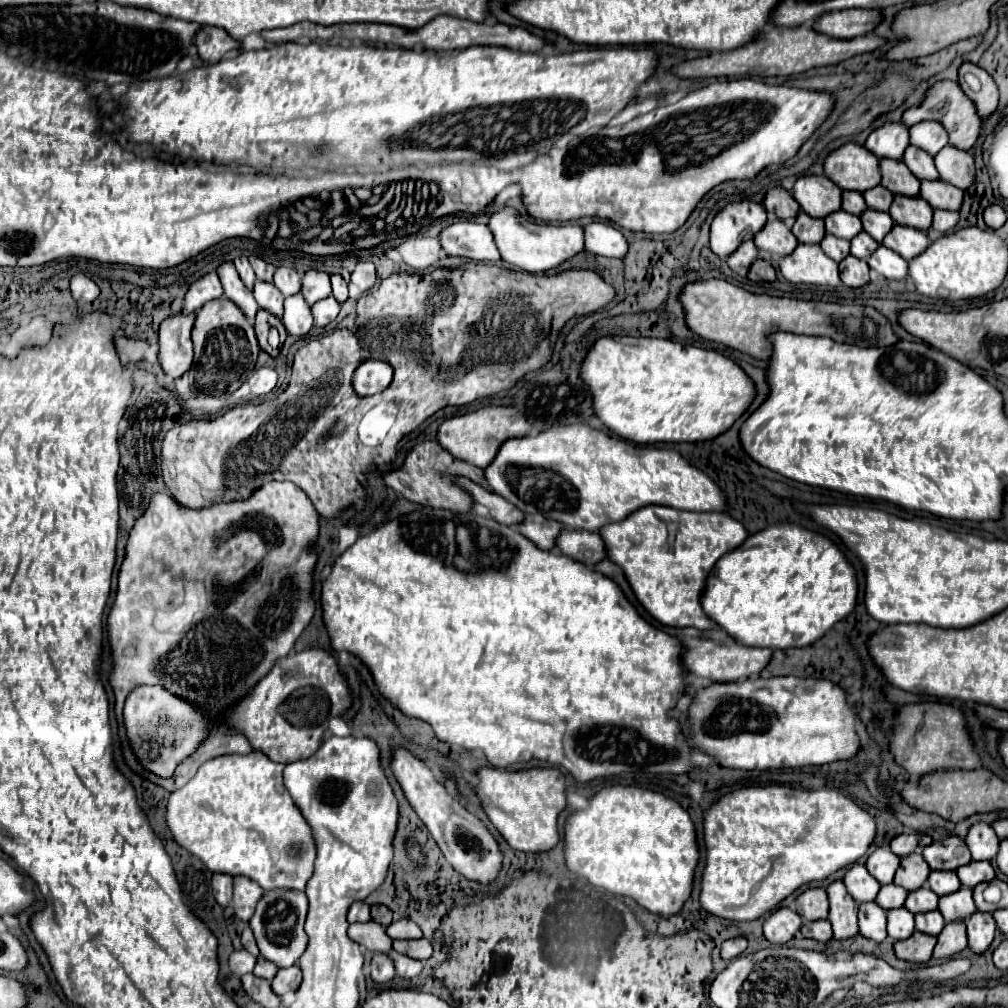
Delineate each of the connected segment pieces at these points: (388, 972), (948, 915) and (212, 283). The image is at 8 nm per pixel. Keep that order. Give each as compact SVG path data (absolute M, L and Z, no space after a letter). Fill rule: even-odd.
M375 953L371 961L371 979L375 983L387 983L395 977L393 961L385 953Z
M957 889L957 893L949 893L939 897L939 911L943 913L945 921L961 921L967 919L975 911L973 891L971 889Z
M215 271L203 275L201 279L197 279L195 283L191 283L191 287L185 293L185 305L183 305L183 313L193 313L199 307L203 307L207 301L211 299L219 299L223 295L223 287L219 283L219 277Z

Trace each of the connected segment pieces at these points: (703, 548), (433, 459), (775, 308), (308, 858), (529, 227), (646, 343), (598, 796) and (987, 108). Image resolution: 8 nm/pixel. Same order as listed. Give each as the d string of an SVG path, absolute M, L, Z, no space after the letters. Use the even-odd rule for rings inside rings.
M645 505L623 521L605 525L599 535L605 543L607 559L623 569L637 601L655 621L667 627L711 629L715 623L705 617L697 597L715 561L739 547L747 531L725 513L691 513L663 505Z
M423 441L423 443L415 445L407 453L403 465L397 471L387 471L383 475L383 481L387 483L387 487L393 487L397 493L401 493L411 503L431 505L431 507L441 507L441 509L465 513L471 507L471 497L465 491L461 491L457 485L453 485L451 475L463 475L463 477L467 477L471 481L477 481L479 485L485 485L485 489L489 489L481 469L469 465L467 461L461 461L461 459L453 457L451 453L447 453L435 441Z
M699 279L695 283L687 283L679 295L679 303L683 307L689 331L701 335L707 341L727 345L763 361L767 361L771 355L767 335L773 331L823 335L839 343L855 343L859 347L887 347L897 343L891 323L873 307L803 301L789 297L773 297L765 293L759 295L745 291L743 287L731 285L725 279Z
M261 751L247 755L221 755L201 765L195 777L181 789L173 791L167 803L167 825L175 841L199 857L213 873L245 875L259 883L263 889L299 889L303 891L313 875L313 863L317 857L313 829L297 805L293 805L283 785L285 763L271 761Z
M503 207L495 213L491 213L487 227L493 233L501 259L527 273L545 273L549 269L559 267L565 259L585 251L581 225L533 223L533 221L527 221L515 207Z
M607 335L597 339L581 363L581 379L593 397L593 411L601 423L635 443L707 441L727 431L749 407L755 387L745 371L717 351L681 345L671 339Z
M611 785L597 791L585 809L571 811L563 825L565 833L565 865L571 873L585 877L591 885L607 889L615 895L627 895L651 913L665 917L677 913L691 893L693 871L699 859L695 827L689 813L663 793L640 785Z
M965 61L959 67L959 85L965 95L975 103L981 119L991 115L999 103L999 91L993 77L979 65Z

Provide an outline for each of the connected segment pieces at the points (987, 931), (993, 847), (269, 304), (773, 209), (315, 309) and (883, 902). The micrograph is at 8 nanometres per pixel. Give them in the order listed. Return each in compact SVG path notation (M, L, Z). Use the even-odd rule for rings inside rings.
M973 913L973 917L969 917L967 921L967 937L969 937L969 947L975 953L983 953L989 949L991 941L993 941L993 933L995 933L995 921L991 917L991 913Z
M975 823L969 827L965 843L975 861L993 861L999 849L999 837L989 823Z
M255 281L253 295L255 295L255 301L259 303L261 309L267 309L267 311L271 311L277 317L283 315L283 299L285 297L283 297L283 293L273 283Z
M773 187L767 191L765 199L763 199L765 209L769 211L769 215L785 221L785 219L793 219L799 211L799 205L795 201L795 197L791 195L791 191L783 189L783 187Z
M333 295L327 297L327 299L317 301L317 303L311 307L311 313L313 313L313 317L315 317L315 325L317 325L317 327L329 325L329 323L335 321L335 317L339 315L339 309L341 309L341 305L339 305L339 301L337 301Z
M889 883L889 885L883 885L883 887L879 889L875 903L877 903L881 909L889 911L889 909L895 909L895 907L903 907L905 897L907 897L907 891L905 891L905 889L901 889L899 885Z

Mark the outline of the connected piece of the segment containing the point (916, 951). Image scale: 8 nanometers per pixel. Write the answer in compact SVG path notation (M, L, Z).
M913 933L913 937L907 937L905 941L895 943L895 955L905 961L929 961L933 955L933 945L937 943L937 937L929 937L927 933Z

